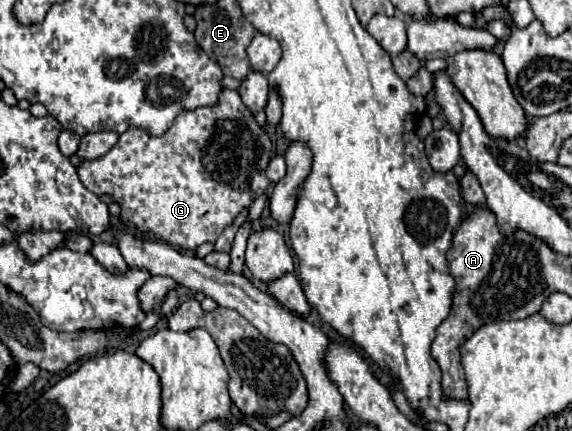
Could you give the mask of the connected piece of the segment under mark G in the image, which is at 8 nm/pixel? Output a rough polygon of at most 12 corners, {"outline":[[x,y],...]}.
{"outline":[[224,89],[76,171],[184,251],[268,189],[272,143]]}

